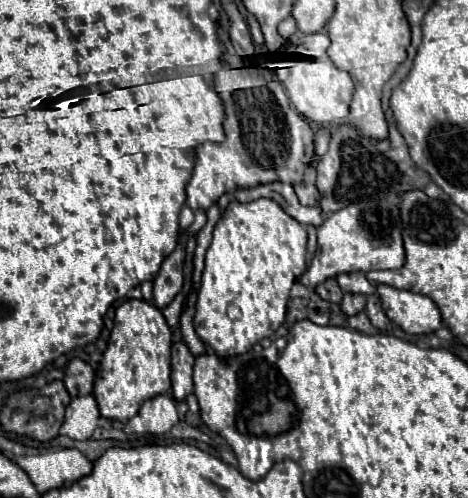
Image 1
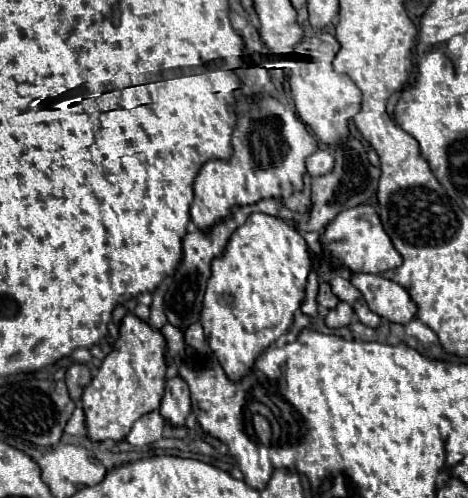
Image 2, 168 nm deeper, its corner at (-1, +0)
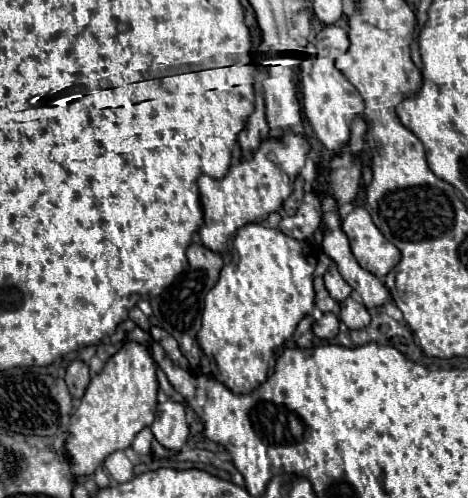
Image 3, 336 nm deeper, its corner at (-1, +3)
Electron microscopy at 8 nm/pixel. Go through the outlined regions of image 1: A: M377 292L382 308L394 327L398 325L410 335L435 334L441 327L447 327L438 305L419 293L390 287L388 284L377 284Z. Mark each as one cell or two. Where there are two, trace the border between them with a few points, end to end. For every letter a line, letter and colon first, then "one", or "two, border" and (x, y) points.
A: one

